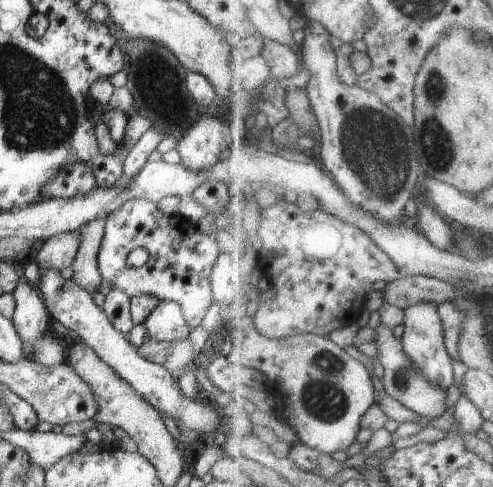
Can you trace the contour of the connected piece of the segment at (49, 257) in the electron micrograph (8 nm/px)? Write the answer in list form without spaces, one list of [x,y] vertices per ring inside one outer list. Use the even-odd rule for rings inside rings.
[[[79,230],[54,235],[39,248],[37,254],[38,267],[54,267],[62,270],[75,261],[77,252],[82,244],[82,235]]]

